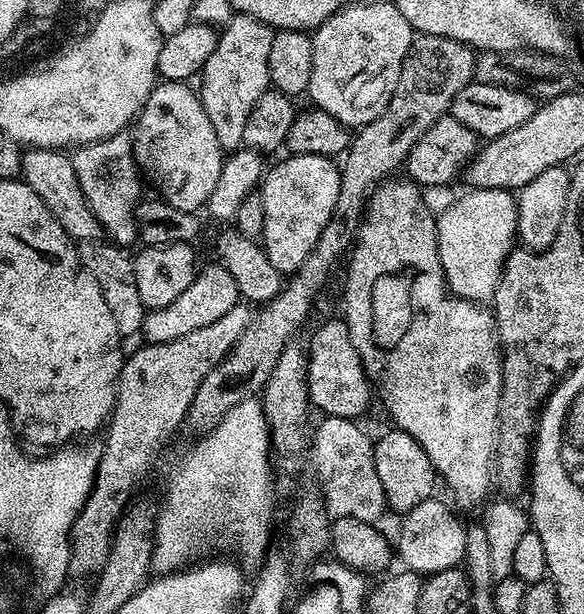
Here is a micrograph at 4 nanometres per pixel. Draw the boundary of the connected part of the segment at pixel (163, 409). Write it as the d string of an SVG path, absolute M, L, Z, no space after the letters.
M243 303L234 306L220 320L195 329L177 341L165 343L145 343L143 347L133 352L124 360L116 383L115 407L109 417L104 443L101 443L98 469L95 472L95 483L89 498L86 499L81 513L75 518L68 535L68 574L70 576L96 576L103 570L111 552L115 526L120 516L126 511L131 497L131 491L146 475L154 463L159 451L167 439L186 422L189 405L192 404L201 381L222 361L233 345L240 339L241 333L251 322L252 310Z

